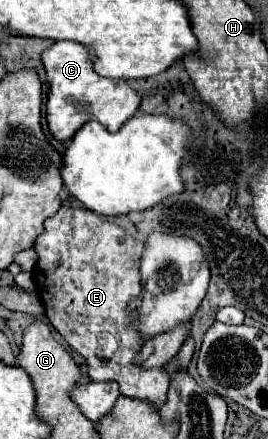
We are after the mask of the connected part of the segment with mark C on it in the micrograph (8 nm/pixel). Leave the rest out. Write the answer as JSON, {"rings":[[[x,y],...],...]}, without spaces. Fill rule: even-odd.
{"rings":[[[56,41],[42,53],[50,93],[46,101],[48,127],[58,141],[70,141],[86,121],[98,121],[108,131],[118,131],[140,107],[140,95],[124,79],[108,79],[94,71],[92,51],[76,41]]]}

